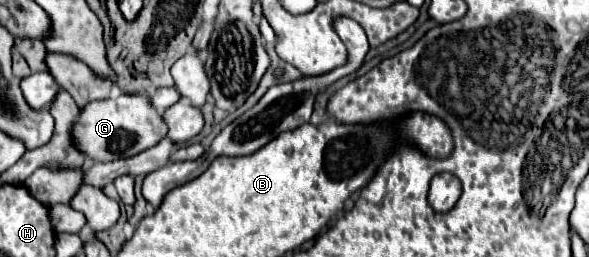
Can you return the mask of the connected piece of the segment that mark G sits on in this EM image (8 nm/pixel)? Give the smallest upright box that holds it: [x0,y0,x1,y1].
[71,97,167,163]

